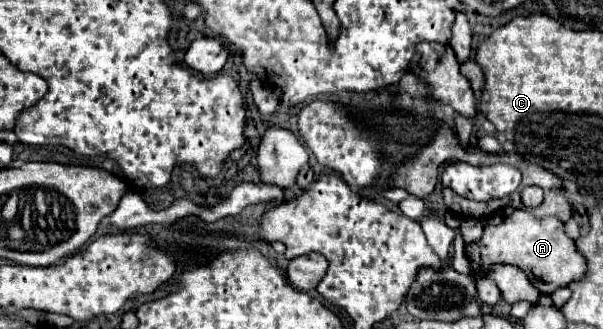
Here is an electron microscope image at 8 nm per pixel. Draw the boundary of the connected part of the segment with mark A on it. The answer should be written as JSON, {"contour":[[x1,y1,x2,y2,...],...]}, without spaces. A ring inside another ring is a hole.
{"contour":[[522,209,504,217,500,225,484,225,482,237,476,243,468,243,464,249,474,275,486,275,494,265,516,265,542,295,552,295,556,289,582,279,586,273,586,259,564,233,560,219,536,217]]}

